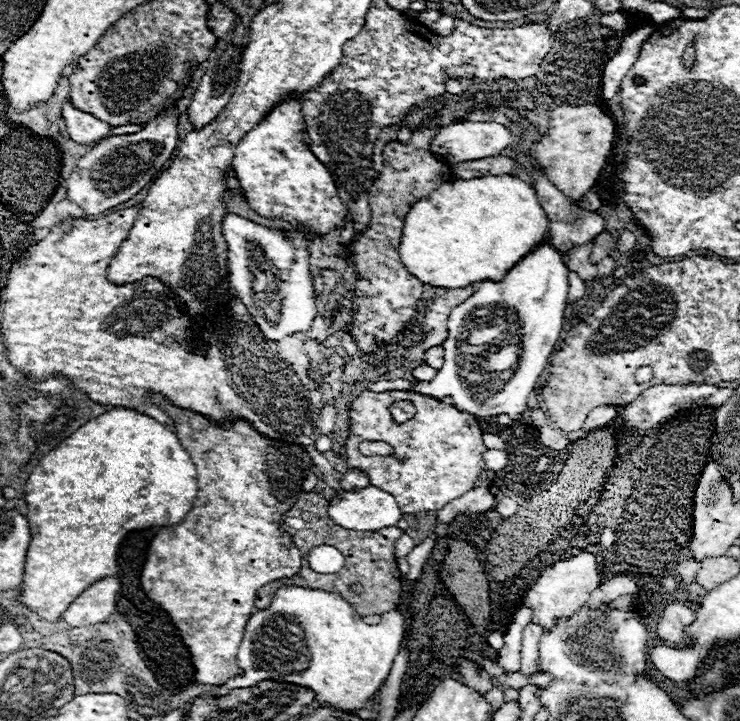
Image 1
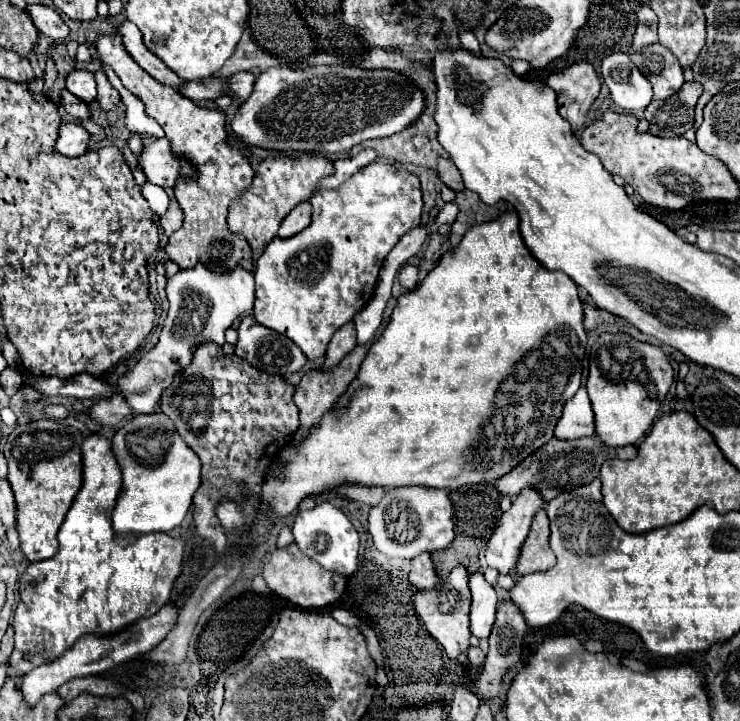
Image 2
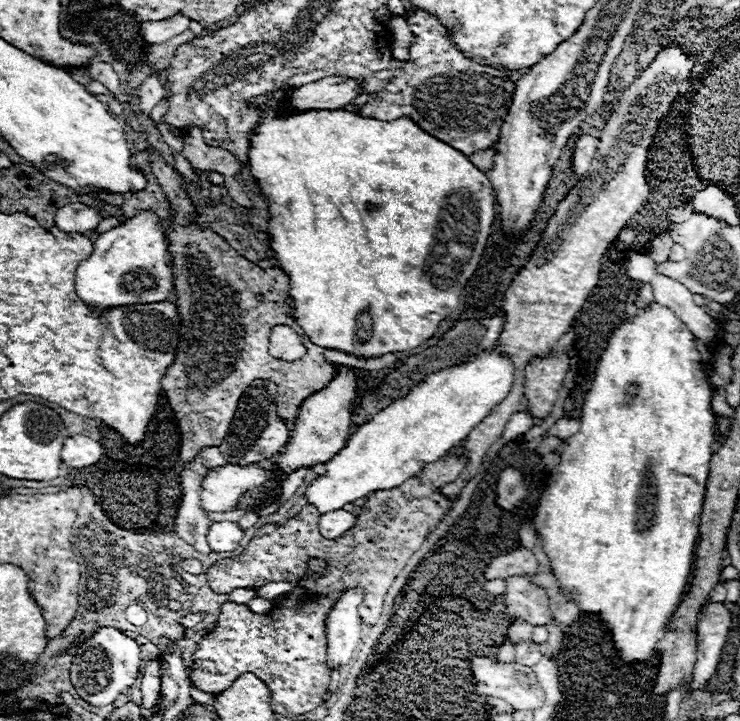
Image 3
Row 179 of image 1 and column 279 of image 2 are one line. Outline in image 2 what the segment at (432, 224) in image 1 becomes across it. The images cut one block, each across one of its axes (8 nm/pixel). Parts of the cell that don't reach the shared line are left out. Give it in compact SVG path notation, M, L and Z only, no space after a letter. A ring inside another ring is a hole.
M516 210L504 212L500 218L476 224L472 226L462 242L442 254L438 264L428 272L428 276L422 280L422 284L398 298L398 304L392 312L390 324L384 328L382 336L370 346L364 362L360 364L360 370L356 374L356 380L350 382L344 396L340 396L336 404L336 412L328 412L320 424L298 444L290 444L284 448L280 460L284 462L284 470L276 472L270 470L264 492L262 492L262 504L260 508L270 508L272 520L280 520L288 516L302 498L310 494L320 494L328 488L340 486L340 484L364 484L364 486L432 486L432 488L444 488L444 490L456 490L464 484L478 484L478 482L492 482L506 472L510 472L524 456L532 454L540 444L546 444L552 438L554 426L562 414L564 402L576 394L582 380L582 360L586 354L586 330L584 330L584 306L578 298L578 286L570 280L564 272L550 272L546 270L526 248L520 228L520 220Z

